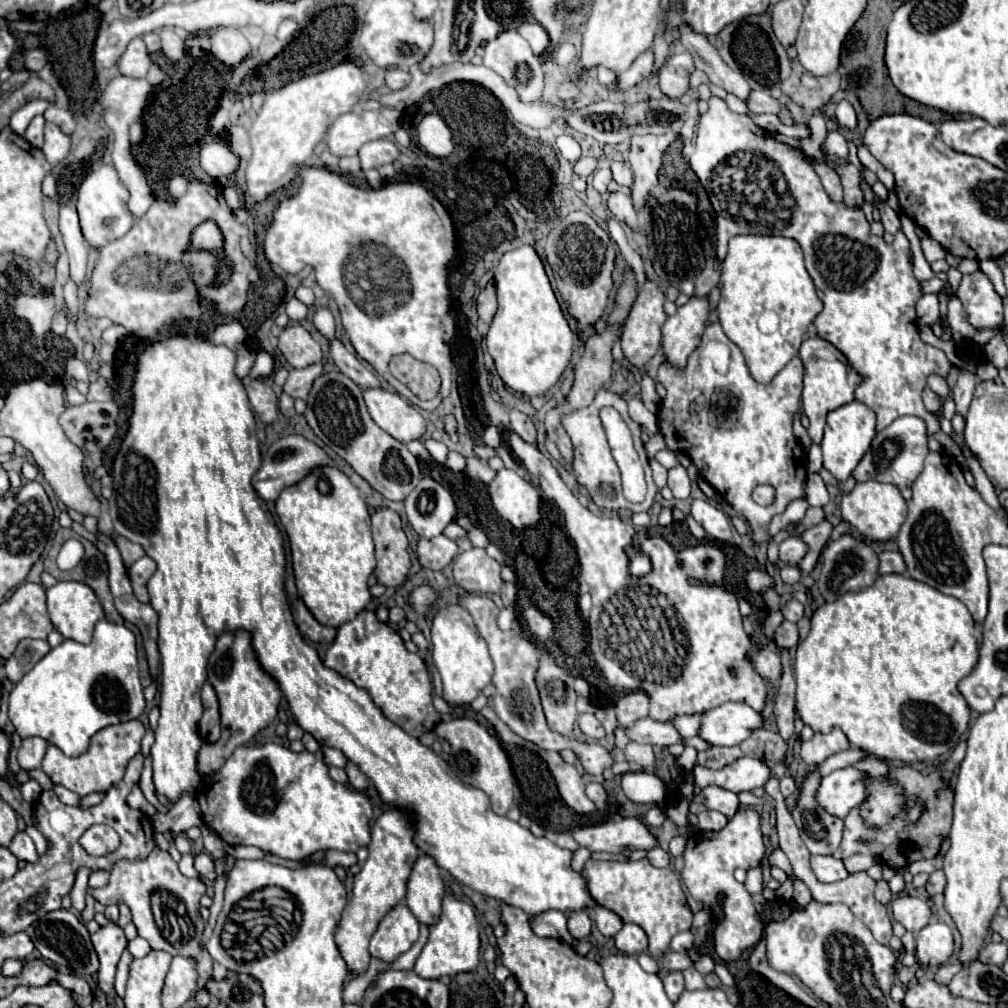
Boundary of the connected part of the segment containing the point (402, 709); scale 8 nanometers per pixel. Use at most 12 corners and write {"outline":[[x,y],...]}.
{"outline":[[361,611],[323,663],[413,737],[443,719],[431,677],[389,623]]}

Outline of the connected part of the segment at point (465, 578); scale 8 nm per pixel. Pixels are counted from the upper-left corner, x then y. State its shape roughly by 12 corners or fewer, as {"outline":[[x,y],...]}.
{"outline":[[485,549],[453,561],[459,587],[477,595],[499,593],[501,565]]}

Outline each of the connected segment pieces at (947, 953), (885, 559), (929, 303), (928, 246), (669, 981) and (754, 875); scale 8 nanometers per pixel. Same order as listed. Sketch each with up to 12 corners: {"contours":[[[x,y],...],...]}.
{"contours":[[[933,921],[917,935],[917,959],[937,969],[953,955],[951,927]],[[883,551],[879,573],[907,573],[899,551]],[[933,293],[917,301],[917,321],[937,323],[939,299]],[[931,237],[921,239],[925,259],[929,263],[945,259],[945,251]],[[681,971],[663,977],[667,997],[675,1003],[683,993]],[[761,867],[747,871],[745,889],[751,895],[763,891]]]}

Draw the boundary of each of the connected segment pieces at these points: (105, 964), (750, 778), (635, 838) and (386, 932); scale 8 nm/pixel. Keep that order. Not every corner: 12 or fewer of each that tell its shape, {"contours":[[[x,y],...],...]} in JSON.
{"contours":[[[115,923],[93,933],[99,957],[97,983],[113,991],[117,963],[127,939]],[[741,757],[721,769],[697,763],[695,785],[717,785],[737,795],[771,777],[763,761]],[[635,817],[579,827],[573,839],[589,851],[621,853],[657,847]],[[395,905],[371,937],[369,953],[385,963],[409,951],[419,923]]]}

